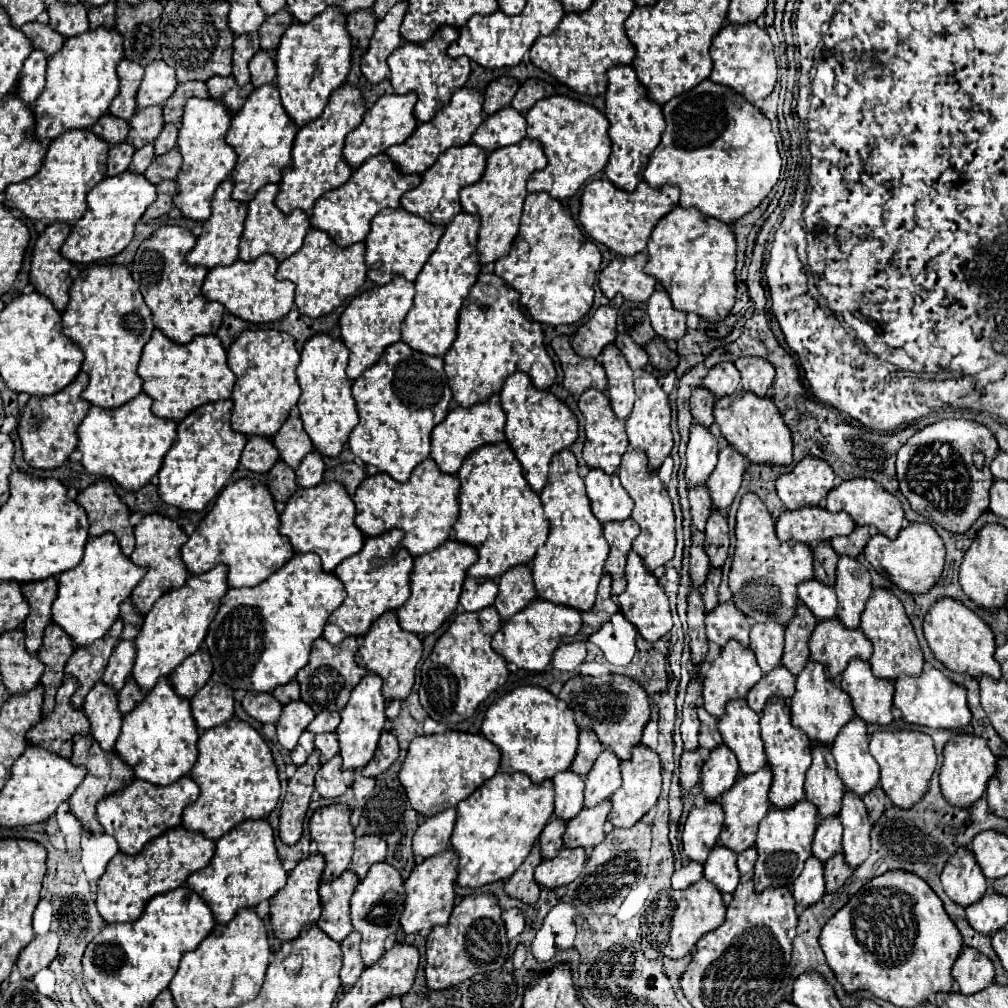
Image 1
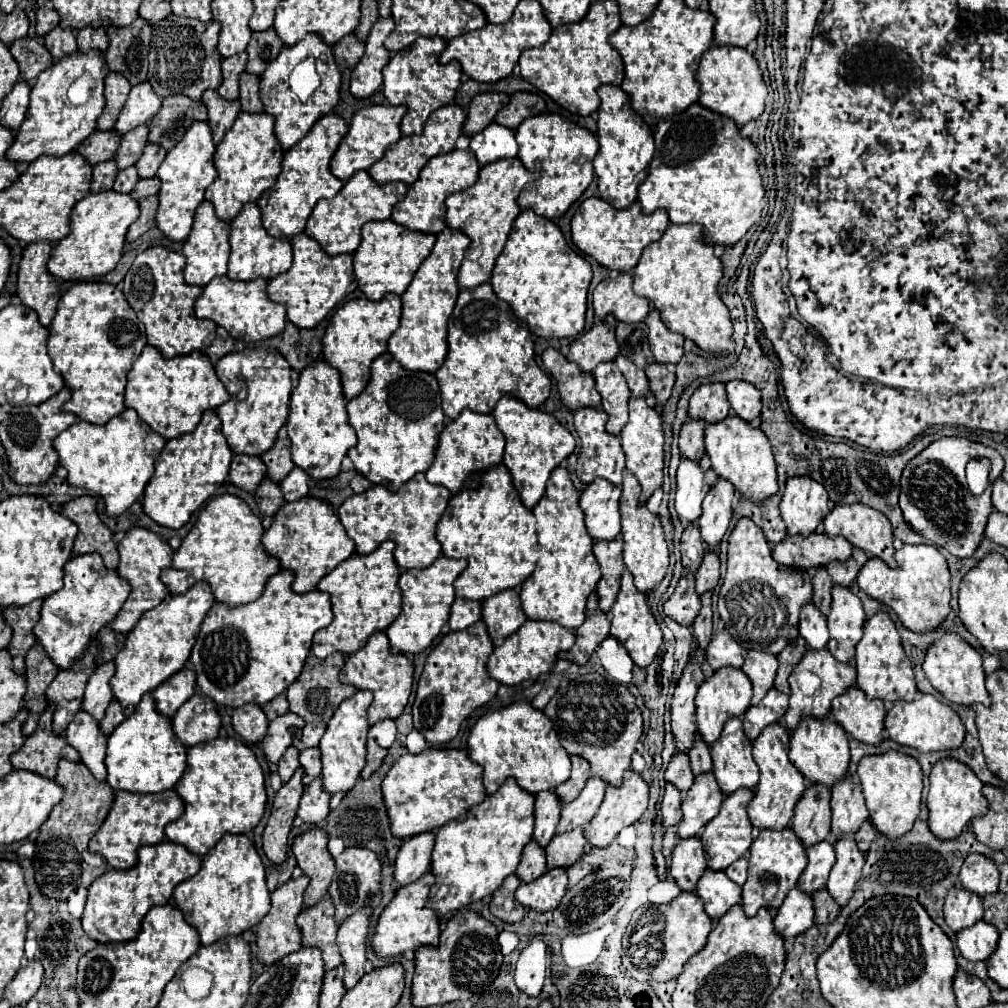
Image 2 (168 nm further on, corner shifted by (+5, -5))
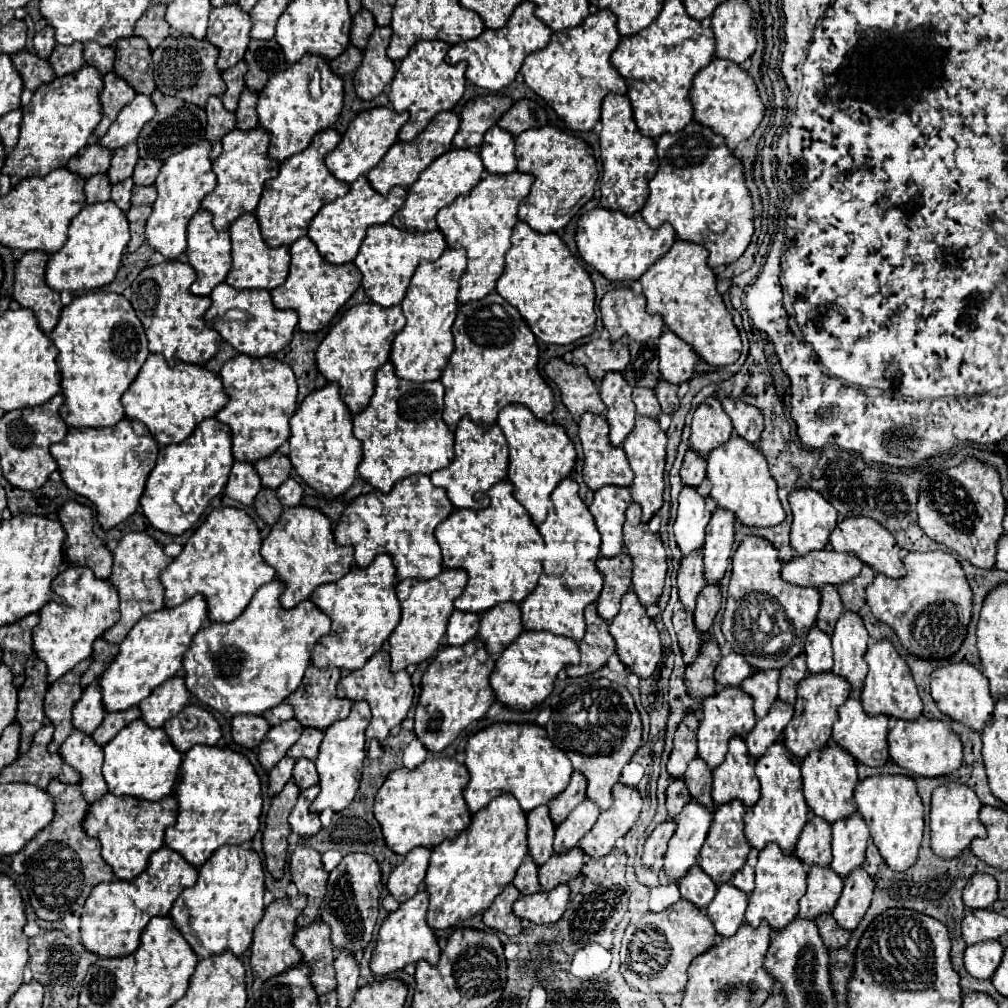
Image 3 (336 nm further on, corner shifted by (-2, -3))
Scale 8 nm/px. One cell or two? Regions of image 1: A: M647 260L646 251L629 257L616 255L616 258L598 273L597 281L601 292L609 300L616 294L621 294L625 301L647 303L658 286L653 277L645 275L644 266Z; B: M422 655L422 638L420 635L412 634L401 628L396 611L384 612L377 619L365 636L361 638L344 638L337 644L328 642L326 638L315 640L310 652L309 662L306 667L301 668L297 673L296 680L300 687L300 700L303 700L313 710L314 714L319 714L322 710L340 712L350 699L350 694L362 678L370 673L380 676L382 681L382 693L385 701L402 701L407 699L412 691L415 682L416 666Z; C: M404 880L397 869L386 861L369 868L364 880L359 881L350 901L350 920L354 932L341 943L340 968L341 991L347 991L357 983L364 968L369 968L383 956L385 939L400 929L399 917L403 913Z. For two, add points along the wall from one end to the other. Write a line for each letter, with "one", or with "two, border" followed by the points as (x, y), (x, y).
A: one
B: two, border (359, 638), (354, 653), (354, 660), (370, 672)
C: two, border (354, 931), (359, 936), (358, 950), (364, 967)

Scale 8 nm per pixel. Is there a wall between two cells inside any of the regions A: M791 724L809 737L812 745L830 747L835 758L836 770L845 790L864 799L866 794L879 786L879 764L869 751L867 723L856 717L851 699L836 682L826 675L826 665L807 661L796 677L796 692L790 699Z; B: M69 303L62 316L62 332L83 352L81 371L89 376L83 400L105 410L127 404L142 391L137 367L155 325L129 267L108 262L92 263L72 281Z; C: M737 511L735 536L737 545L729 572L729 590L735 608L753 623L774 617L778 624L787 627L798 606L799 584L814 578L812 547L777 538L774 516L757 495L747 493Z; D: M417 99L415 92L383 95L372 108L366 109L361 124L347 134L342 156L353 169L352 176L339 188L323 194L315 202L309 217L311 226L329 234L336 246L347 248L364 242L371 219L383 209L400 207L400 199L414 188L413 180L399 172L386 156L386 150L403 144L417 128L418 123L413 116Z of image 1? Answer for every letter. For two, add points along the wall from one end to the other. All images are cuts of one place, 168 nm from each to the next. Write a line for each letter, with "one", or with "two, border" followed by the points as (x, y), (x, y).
A: two, border (855, 717), (842, 727), (834, 737), (831, 747)
B: one
C: one
D: two, border (385, 153), (378, 153), (367, 158), (353, 169)

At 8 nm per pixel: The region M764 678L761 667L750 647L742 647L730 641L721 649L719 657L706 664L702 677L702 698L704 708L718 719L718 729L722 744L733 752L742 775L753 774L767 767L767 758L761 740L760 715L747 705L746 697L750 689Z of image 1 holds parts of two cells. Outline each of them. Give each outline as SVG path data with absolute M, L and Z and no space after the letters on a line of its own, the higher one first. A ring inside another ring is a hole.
M730 641L721 649L719 657L706 664L703 670L702 698L705 710L716 719L722 718L727 703L746 699L750 689L759 683L761 678L764 678L764 675L750 647L742 647L736 641Z
M746 699L727 703L725 714L718 719L722 744L733 752L742 775L767 767L761 740L760 715L747 705Z

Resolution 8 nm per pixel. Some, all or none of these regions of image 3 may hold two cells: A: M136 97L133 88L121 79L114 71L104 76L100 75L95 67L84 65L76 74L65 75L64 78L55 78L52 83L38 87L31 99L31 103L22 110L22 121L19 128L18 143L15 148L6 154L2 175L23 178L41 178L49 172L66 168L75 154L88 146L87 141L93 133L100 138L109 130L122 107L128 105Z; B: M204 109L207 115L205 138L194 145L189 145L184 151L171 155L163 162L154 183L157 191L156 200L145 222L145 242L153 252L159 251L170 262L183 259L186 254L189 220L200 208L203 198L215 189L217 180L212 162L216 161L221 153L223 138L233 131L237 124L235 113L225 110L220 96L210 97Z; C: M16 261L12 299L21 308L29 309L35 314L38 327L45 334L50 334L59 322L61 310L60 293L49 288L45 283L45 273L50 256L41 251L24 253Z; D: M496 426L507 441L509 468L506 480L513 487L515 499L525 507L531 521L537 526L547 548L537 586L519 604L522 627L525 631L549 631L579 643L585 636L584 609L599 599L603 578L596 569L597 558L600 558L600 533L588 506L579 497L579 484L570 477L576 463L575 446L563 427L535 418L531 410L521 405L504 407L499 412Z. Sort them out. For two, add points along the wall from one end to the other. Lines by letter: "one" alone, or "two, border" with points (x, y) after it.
A: two, border (102, 76), (101, 88), (97, 94), (101, 118), (94, 127), (94, 132)
B: two, border (205, 138), (210, 146), (208, 158), (212, 161)
C: one
D: two, border (569, 477), (565, 477), (552, 490), (549, 510), (538, 526)

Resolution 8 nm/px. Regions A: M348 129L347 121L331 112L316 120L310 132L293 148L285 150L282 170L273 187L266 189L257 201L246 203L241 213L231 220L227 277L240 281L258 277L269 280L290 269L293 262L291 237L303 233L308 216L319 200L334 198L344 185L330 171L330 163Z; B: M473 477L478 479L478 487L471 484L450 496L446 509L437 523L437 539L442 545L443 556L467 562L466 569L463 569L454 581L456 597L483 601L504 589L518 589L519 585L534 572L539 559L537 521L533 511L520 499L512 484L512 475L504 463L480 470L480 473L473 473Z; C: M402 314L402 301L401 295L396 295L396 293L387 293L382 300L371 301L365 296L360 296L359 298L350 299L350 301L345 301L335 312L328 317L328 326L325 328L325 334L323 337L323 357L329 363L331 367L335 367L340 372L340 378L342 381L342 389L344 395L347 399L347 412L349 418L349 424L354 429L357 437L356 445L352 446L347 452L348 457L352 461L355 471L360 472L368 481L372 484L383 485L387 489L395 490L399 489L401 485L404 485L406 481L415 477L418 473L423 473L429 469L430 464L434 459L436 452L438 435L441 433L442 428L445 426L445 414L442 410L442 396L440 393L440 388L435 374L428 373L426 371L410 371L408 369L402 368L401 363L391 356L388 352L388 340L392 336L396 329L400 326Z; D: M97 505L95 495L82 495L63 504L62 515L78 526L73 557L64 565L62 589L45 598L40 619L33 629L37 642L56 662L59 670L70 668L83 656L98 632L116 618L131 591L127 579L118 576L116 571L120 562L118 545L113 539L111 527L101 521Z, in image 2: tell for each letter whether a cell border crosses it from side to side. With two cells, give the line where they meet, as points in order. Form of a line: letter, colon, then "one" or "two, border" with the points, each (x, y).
A: two, border (254, 202), (261, 213), (263, 226), (273, 236), (288, 236), (290, 238)
B: one
C: two, border (387, 352), (380, 354), (370, 364), (370, 374), (365, 386), (357, 395), (347, 400)
D: two, border (73, 554), (96, 551), (105, 566), (115, 570)

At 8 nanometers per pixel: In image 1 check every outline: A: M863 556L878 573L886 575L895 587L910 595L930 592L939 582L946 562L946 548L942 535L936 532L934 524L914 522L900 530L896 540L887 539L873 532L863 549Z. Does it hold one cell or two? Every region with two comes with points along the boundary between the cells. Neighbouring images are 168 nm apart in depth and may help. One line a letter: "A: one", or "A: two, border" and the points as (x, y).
A: one

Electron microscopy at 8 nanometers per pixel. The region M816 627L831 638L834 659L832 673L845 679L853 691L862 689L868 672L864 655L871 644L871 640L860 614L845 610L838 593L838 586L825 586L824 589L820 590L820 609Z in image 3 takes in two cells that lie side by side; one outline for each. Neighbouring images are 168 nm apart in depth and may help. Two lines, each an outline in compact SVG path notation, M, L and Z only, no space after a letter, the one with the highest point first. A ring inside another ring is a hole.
M825 586L820 590L820 609L816 620L816 627L819 630L832 638L835 624L844 612L845 607L840 599L838 586Z
M846 611L835 624L831 638L834 665L832 673L849 683L851 689L862 689L868 672L865 652L871 644L860 614Z

